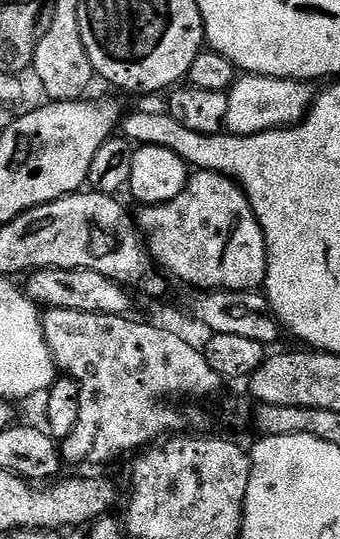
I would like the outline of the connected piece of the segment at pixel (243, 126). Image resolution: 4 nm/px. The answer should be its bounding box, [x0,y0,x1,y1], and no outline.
[226,76,312,137]

